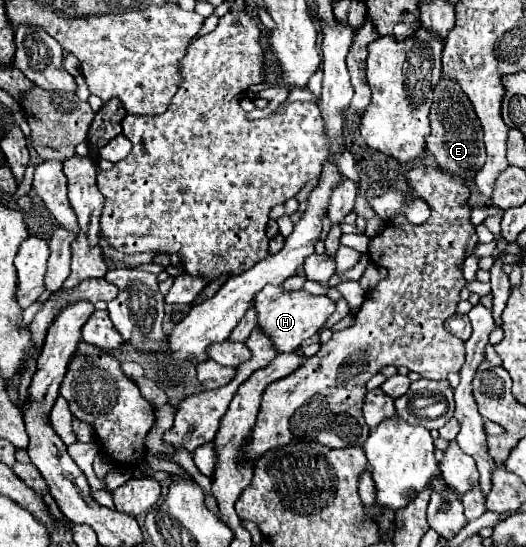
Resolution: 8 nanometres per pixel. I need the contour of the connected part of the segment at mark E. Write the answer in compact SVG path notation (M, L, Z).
M440 78L438 88L434 88L434 104L430 108L432 132L426 136L426 150L436 158L442 170L470 182L486 162L486 150L482 142L482 126L472 110L470 100L450 78Z

